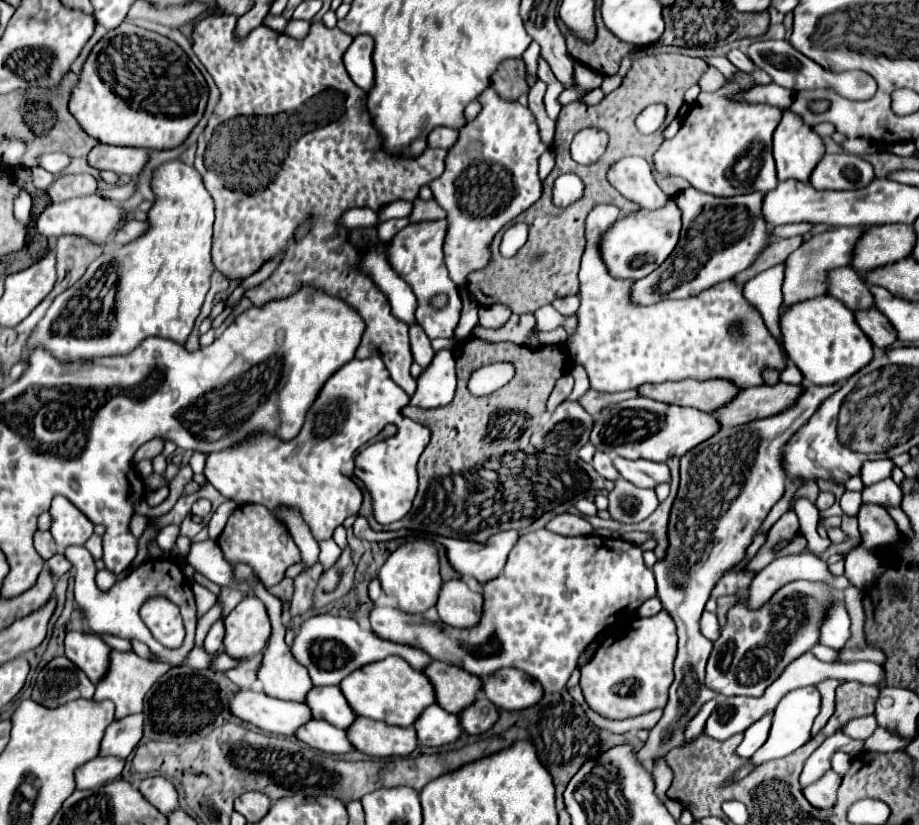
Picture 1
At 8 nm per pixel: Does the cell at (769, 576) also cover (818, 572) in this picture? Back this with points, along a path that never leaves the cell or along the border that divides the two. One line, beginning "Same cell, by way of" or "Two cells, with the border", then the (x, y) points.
Same cell, by way of (793, 568)

